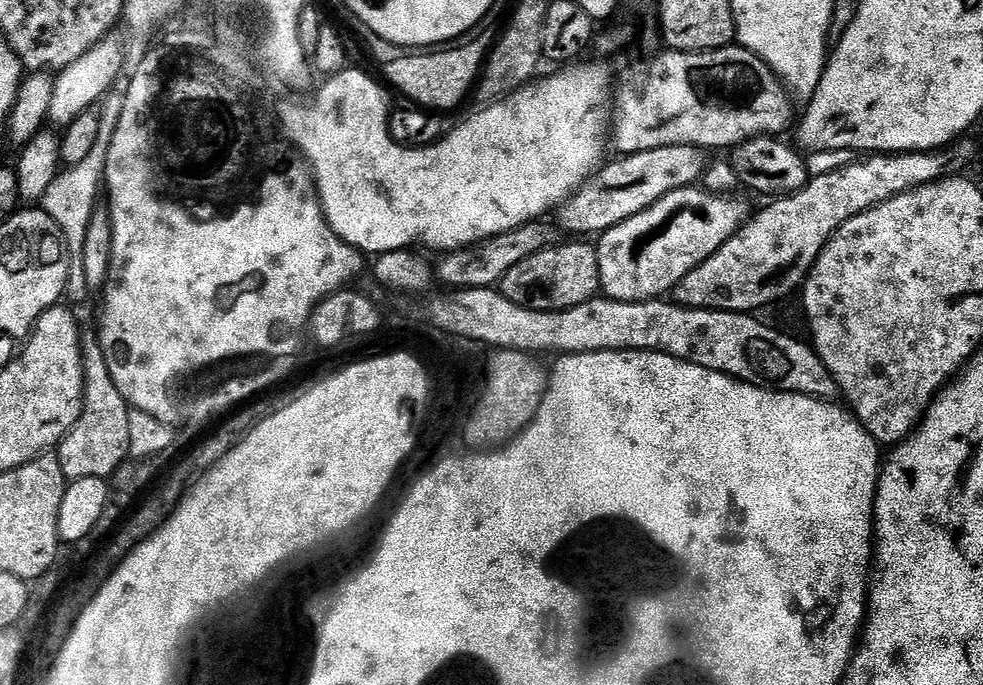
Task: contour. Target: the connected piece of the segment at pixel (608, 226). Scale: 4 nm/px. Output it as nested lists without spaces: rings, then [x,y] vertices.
[[[662,146],[658,150],[633,152],[623,158],[616,158],[620,160],[614,161],[613,164],[611,162],[605,163],[583,188],[559,209],[559,227],[565,233],[567,233],[566,231],[577,232],[580,235],[577,237],[580,238],[588,238],[591,232],[596,232],[595,234],[609,232],[614,226],[634,218],[634,214],[654,206],[654,202],[658,202],[666,194],[670,194],[674,190],[699,185],[703,181],[705,172],[710,167],[708,156],[709,153],[705,149],[695,148],[694,146]]]

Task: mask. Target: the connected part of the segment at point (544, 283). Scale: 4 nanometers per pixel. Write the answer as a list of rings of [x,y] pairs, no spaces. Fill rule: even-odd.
[[[561,242],[554,248],[534,254],[534,258],[526,258],[526,262],[518,262],[518,266],[511,267],[500,280],[498,291],[510,298],[514,306],[539,312],[570,310],[574,306],[582,306],[582,302],[597,299],[600,292],[598,254],[591,243],[576,243],[580,244]]]

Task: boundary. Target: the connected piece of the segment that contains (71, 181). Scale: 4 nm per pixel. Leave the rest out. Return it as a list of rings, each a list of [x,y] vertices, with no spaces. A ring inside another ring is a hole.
[[[113,90],[104,96],[99,105],[100,114],[98,140],[90,150],[89,156],[82,162],[69,165],[57,174],[54,182],[50,182],[46,194],[42,201],[42,210],[62,230],[64,241],[68,247],[68,277],[64,287],[64,296],[72,299],[73,305],[84,304],[90,295],[90,289],[87,286],[86,274],[83,273],[83,246],[86,241],[86,230],[90,224],[91,214],[98,205],[99,194],[102,194],[102,185],[105,183],[104,170],[108,161],[109,146],[113,142],[113,136],[116,133],[118,122],[122,116],[122,106],[124,105],[124,95],[121,91]]]

